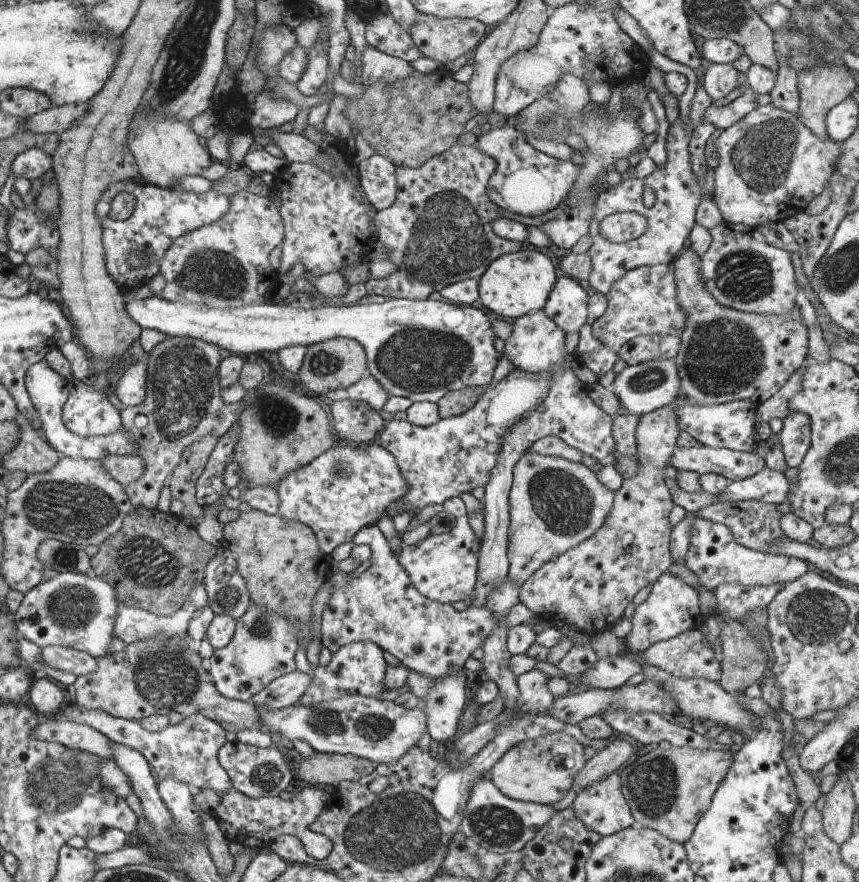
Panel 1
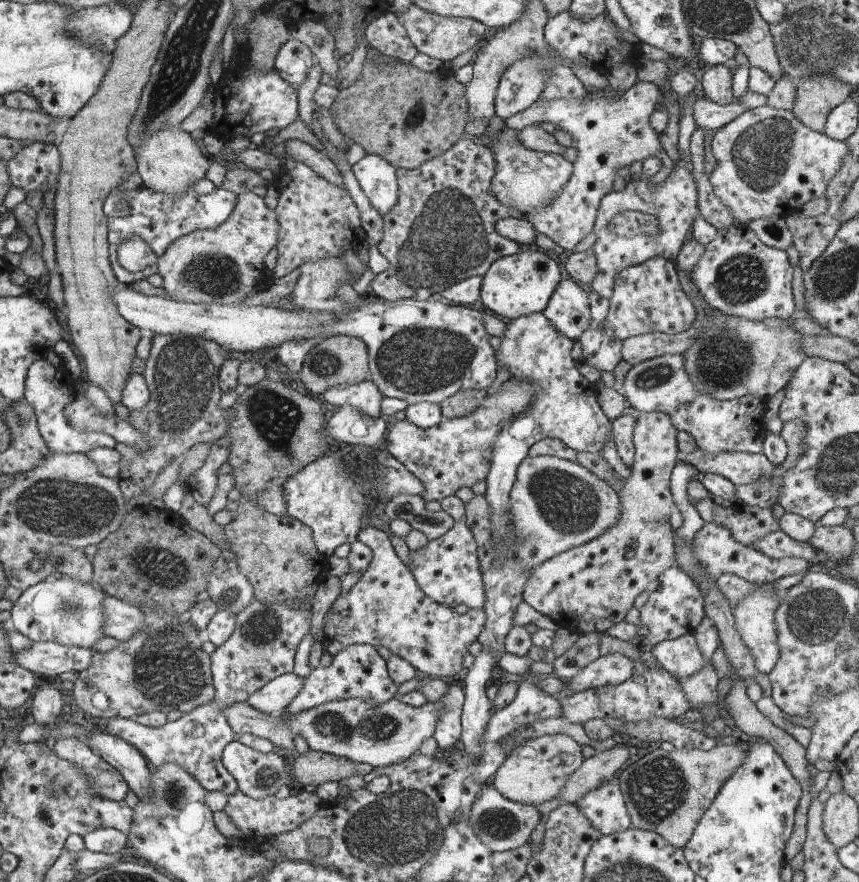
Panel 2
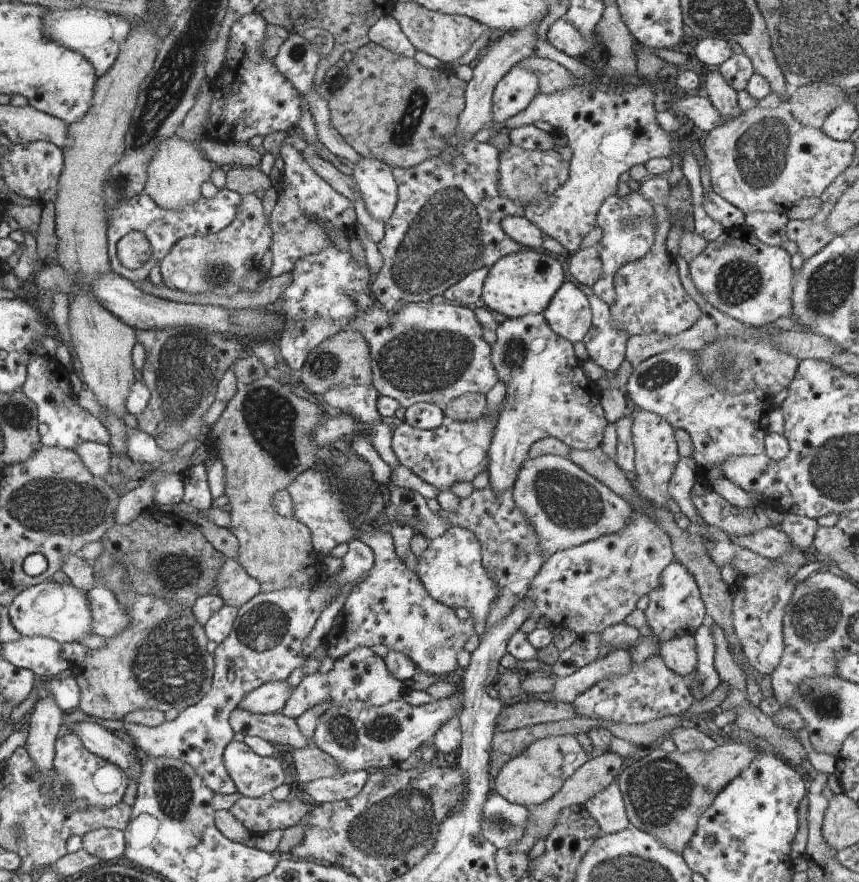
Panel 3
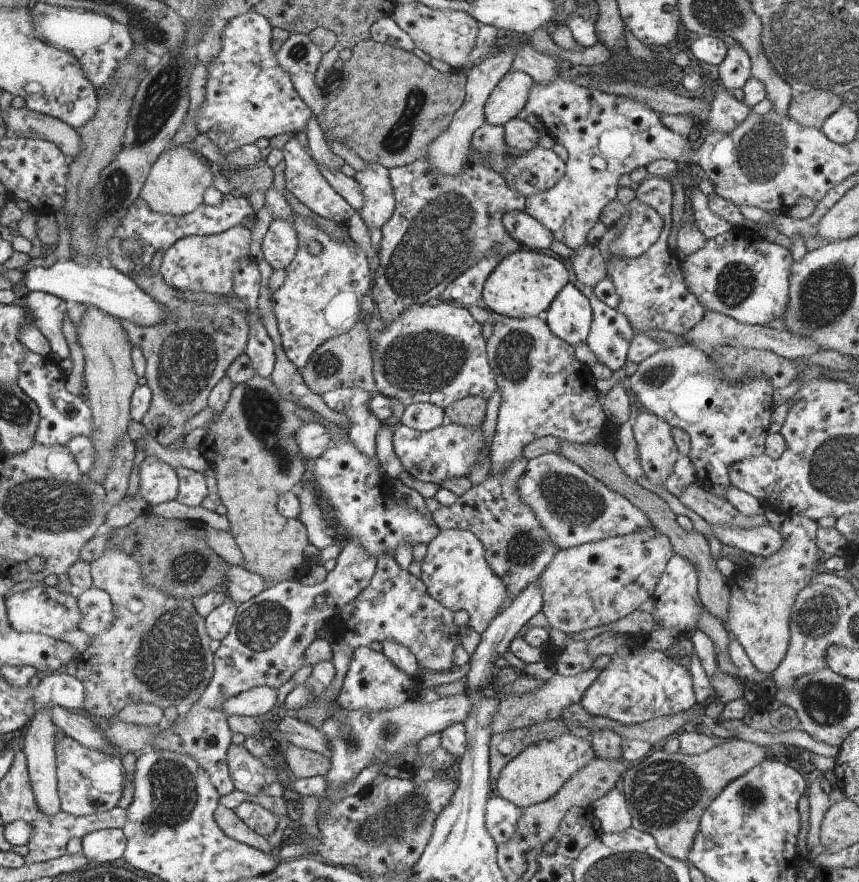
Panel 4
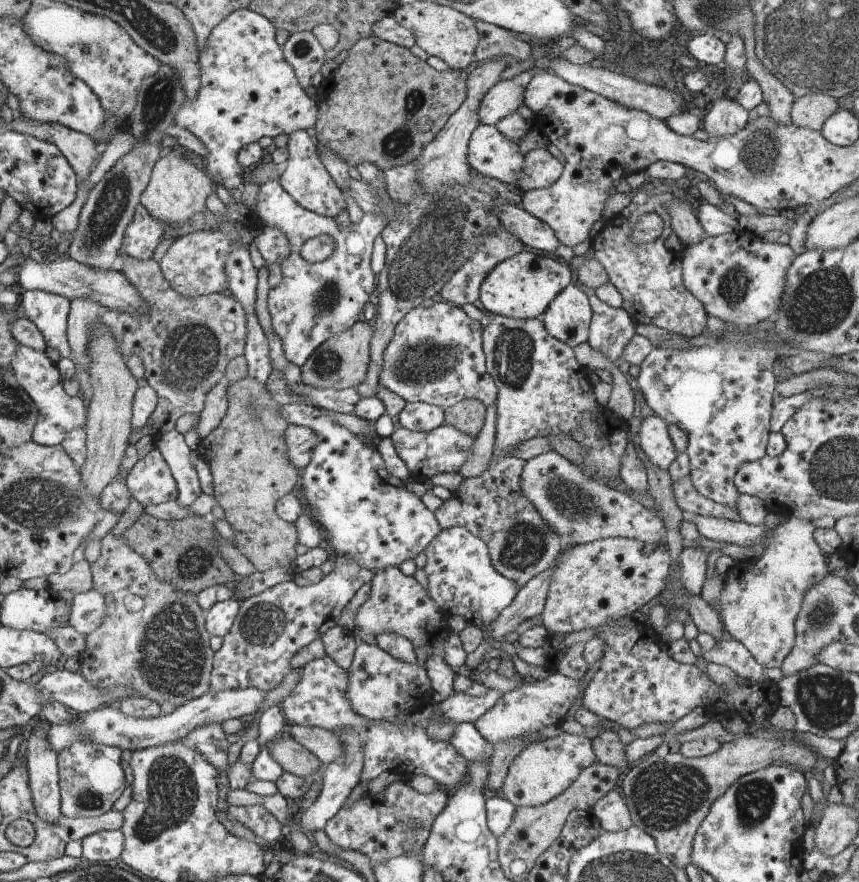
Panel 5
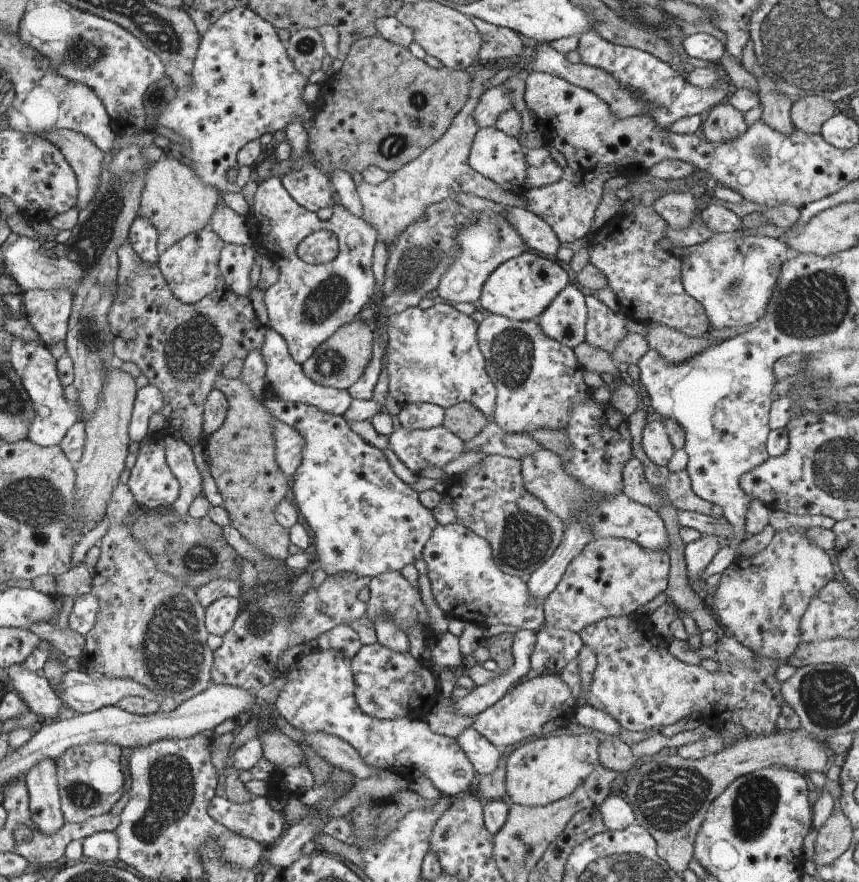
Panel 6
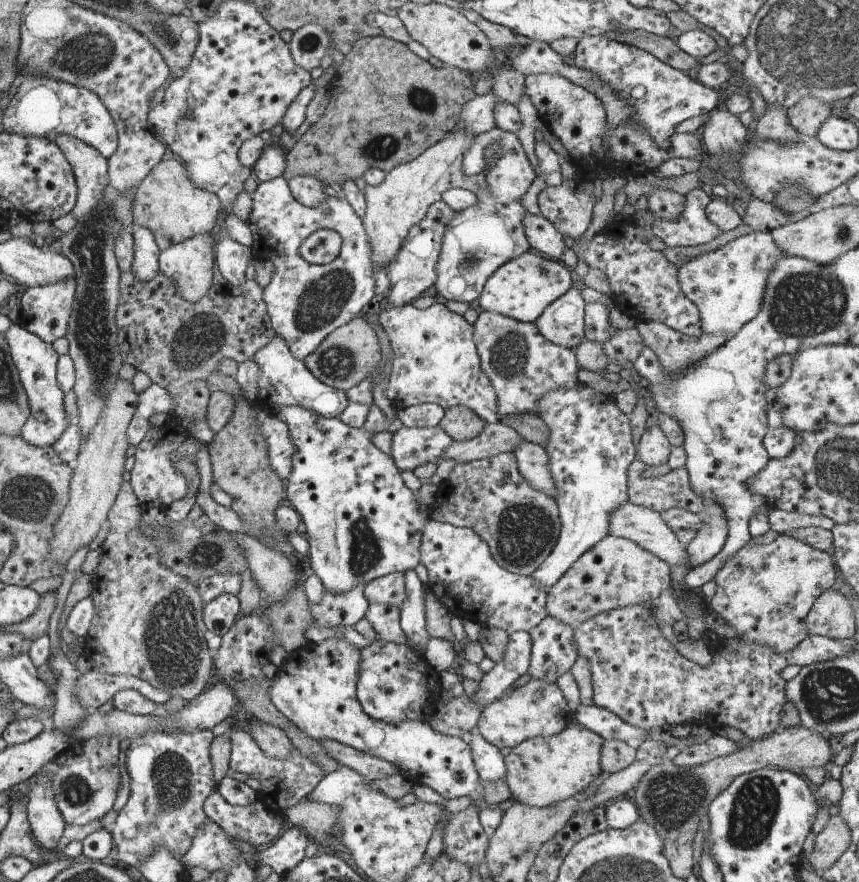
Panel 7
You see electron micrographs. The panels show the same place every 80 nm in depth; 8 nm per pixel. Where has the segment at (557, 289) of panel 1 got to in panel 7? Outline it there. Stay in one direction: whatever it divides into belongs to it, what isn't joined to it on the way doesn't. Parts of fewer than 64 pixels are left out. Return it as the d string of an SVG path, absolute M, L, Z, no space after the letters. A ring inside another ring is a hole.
M571 286L536 319L540 334L558 346L573 349L585 338L585 300Z

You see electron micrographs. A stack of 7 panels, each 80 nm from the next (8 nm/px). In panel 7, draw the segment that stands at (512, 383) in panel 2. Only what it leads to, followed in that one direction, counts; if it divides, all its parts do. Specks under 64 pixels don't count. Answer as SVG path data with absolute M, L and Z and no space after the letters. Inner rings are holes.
M440 425L404 427L393 431L392 456L403 471L413 471L426 463L440 464L444 451L454 442Z

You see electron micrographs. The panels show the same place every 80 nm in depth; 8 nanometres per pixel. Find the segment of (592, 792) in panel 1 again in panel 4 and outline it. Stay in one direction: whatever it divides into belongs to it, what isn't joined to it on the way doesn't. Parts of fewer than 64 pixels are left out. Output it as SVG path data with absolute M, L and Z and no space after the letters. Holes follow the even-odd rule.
M619 786L604 793L604 796L591 804L591 807L604 833L624 832L632 826L632 817Z

